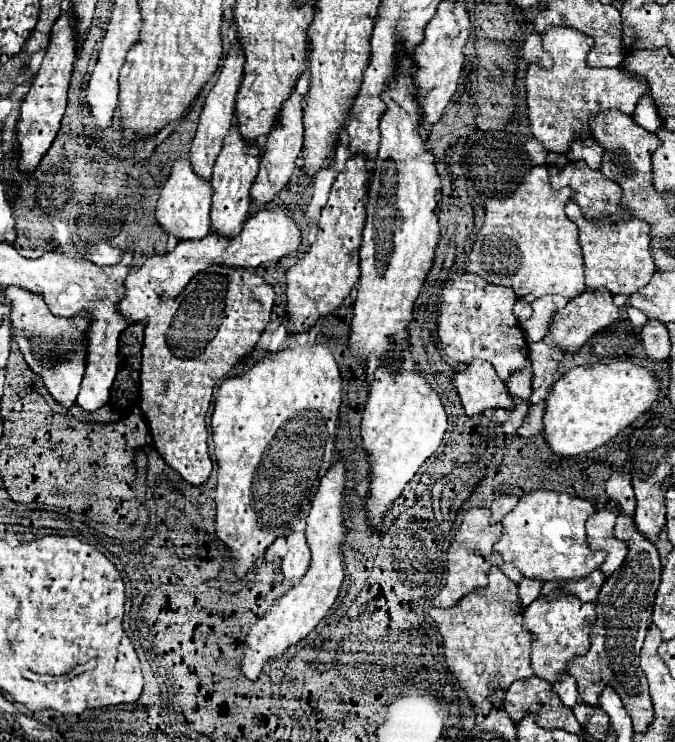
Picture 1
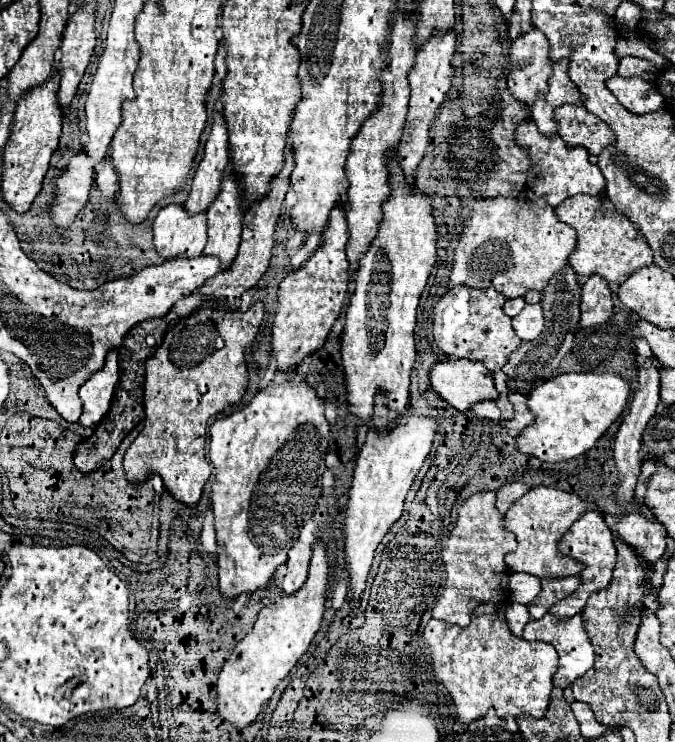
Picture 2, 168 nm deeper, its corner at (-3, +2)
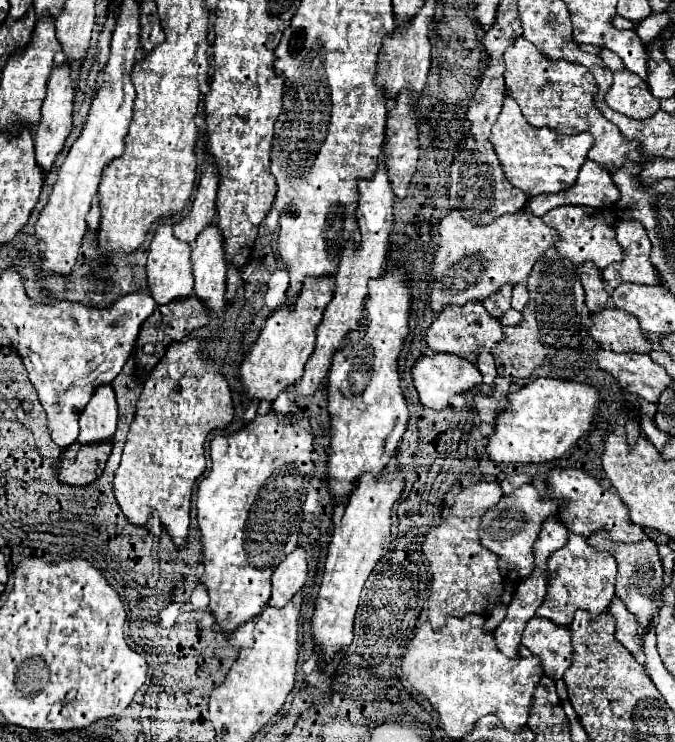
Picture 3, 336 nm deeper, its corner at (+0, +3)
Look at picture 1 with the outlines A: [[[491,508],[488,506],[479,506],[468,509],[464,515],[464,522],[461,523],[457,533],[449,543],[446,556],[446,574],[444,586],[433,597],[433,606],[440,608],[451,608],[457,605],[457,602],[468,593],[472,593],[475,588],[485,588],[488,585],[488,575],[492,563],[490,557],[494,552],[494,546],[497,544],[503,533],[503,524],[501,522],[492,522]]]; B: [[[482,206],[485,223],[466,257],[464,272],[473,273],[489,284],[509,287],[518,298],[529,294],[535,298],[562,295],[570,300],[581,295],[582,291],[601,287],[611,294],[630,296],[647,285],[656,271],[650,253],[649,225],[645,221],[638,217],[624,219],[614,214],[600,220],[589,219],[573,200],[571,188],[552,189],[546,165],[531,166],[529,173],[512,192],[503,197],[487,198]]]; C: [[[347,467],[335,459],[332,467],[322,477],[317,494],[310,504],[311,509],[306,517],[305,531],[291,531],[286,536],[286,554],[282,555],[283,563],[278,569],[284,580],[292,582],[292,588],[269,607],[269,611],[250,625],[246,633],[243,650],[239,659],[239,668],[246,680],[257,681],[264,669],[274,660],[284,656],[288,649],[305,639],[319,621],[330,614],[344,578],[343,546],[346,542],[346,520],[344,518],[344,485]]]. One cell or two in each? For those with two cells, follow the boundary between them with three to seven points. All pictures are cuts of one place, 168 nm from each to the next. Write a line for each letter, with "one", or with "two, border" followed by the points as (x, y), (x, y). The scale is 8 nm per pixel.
A: one
B: two, border (572, 200), (564, 206), (563, 210), (578, 230), (578, 243), (581, 249), (586, 289)
C: two, border (304, 531), (306, 545), (309, 549), (309, 565), (299, 580), (293, 583)

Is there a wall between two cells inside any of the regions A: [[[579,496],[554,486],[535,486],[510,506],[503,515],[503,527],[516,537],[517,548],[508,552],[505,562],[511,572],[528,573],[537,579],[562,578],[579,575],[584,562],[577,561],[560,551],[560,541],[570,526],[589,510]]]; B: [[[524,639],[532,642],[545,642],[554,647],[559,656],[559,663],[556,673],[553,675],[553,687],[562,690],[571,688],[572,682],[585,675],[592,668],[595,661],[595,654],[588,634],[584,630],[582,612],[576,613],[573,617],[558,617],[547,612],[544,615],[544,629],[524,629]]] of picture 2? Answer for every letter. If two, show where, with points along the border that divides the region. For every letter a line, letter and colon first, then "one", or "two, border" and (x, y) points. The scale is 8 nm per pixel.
A: one
B: one

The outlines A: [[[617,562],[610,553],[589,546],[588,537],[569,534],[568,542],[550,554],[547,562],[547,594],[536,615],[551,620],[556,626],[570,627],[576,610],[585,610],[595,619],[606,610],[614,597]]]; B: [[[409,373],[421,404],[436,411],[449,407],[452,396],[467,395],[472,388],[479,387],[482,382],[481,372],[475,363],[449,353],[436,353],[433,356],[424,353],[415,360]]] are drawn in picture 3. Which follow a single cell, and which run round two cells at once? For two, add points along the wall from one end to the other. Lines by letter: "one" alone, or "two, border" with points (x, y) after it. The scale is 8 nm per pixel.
A: one
B: one

